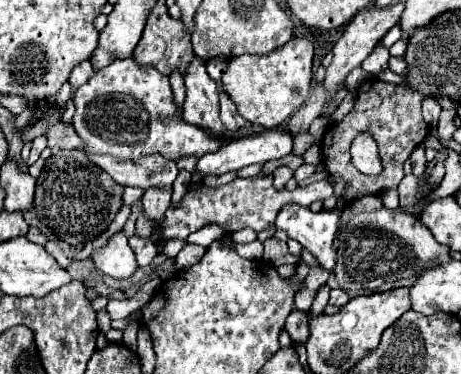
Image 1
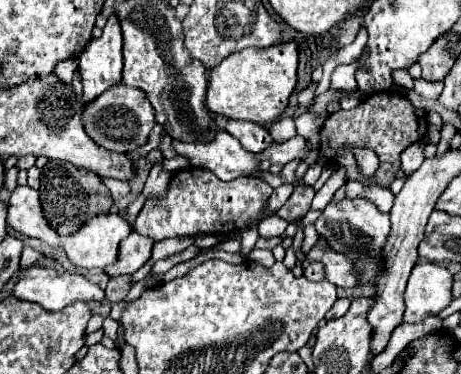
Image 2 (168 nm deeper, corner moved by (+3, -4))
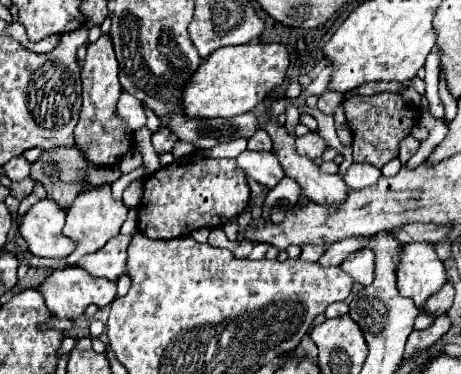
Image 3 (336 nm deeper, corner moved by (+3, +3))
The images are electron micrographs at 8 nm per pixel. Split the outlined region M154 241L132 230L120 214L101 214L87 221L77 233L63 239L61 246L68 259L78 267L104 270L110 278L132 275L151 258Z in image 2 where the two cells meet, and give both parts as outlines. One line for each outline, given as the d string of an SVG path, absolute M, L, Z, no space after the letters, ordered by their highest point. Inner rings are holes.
M101 214L87 221L86 225L81 227L77 233L64 238L61 246L74 265L86 270L94 267L104 270L119 258L119 245L123 242L123 239L129 236L131 230L128 222L122 219L120 214Z
M131 230L129 236L119 245L119 258L104 269L110 278L132 275L151 258L154 241Z

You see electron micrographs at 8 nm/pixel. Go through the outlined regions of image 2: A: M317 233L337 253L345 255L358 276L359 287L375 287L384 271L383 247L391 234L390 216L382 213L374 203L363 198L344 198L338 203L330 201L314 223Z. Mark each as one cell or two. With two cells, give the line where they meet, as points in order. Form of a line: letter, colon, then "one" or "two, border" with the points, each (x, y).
A: one

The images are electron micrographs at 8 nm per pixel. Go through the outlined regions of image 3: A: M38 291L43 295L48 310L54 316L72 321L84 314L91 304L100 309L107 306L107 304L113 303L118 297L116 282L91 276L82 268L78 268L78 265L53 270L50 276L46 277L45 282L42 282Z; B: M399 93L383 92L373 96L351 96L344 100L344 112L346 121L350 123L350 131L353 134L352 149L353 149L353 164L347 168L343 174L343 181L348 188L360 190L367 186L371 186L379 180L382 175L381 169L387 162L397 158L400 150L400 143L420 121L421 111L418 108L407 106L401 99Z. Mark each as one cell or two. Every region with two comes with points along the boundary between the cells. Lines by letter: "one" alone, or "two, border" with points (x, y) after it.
A: one
B: two, border (353, 162), (368, 162), (379, 168)

